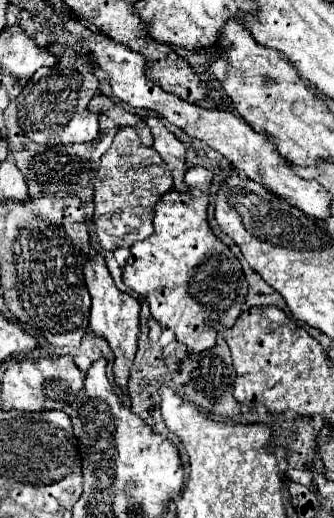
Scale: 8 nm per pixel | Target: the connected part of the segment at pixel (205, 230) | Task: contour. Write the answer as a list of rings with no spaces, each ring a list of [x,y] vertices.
[[[193,166],[187,170],[185,182],[189,186],[185,194],[171,190],[155,206],[155,218],[153,218],[155,232],[147,240],[131,246],[131,256],[123,268],[123,284],[145,296],[151,308],[151,316],[161,326],[175,330],[177,342],[189,346],[193,352],[201,352],[215,344],[217,336],[215,324],[223,324],[229,328],[239,318],[241,306],[247,296],[247,282],[235,254],[209,228],[207,206],[209,206],[209,186],[213,182],[213,172],[209,172],[203,166]]]

